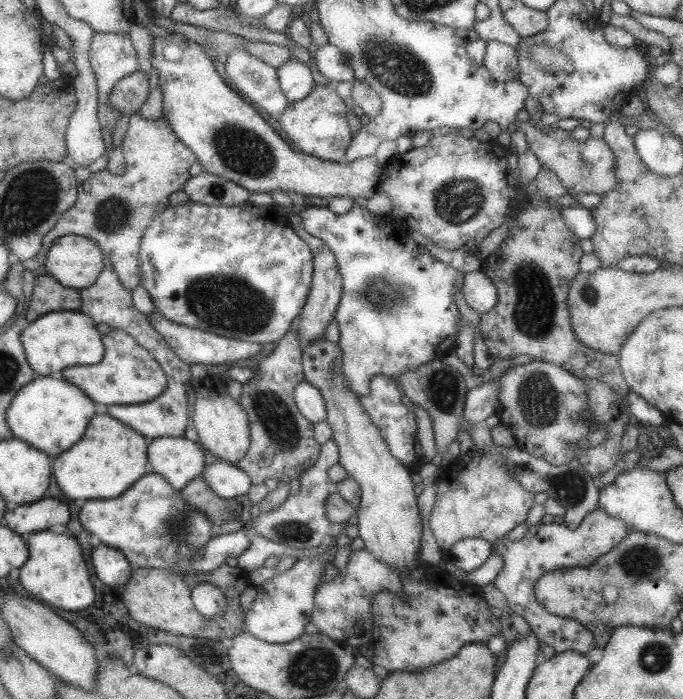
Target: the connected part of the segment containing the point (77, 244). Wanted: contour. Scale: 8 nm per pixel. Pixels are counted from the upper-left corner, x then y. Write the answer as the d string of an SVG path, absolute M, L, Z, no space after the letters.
M77 235L59 236L47 248L43 266L66 288L81 290L95 282L103 270L103 253L91 239Z

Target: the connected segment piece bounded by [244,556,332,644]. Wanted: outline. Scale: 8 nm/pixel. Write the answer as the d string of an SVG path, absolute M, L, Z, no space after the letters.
M302 557L283 573L274 574L262 584L254 586L256 595L249 608L244 611L245 632L269 644L283 644L296 640L304 634L305 624L310 622L317 582L323 576L323 567L329 565L330 558Z

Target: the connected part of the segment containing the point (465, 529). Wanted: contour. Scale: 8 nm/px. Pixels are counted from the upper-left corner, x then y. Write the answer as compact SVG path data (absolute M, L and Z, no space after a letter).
M478 451L469 456L458 455L441 468L436 485L429 529L442 551L463 538L482 538L493 544L515 526L525 523L527 513L534 505L534 493L523 491L517 480L507 472L499 454Z

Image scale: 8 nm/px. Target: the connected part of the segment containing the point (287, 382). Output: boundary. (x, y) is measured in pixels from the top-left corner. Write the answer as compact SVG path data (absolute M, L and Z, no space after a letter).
M294 321L281 339L274 343L271 353L253 367L251 380L242 385L237 403L247 415L250 443L245 456L234 465L249 475L251 484L261 484L267 478L275 478L278 482L291 478L299 479L301 473L311 468L317 460L320 444L314 439L314 424L299 413L293 398L294 388L303 381L301 354L302 348L297 340L297 322Z

